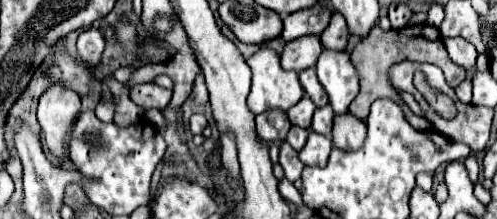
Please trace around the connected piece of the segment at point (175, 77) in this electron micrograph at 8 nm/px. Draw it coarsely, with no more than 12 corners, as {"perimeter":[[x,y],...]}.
{"perimeter":[[181,24],[163,41],[177,51],[163,64],[137,68],[127,86],[151,82],[157,74],[173,80],[168,107],[187,100],[201,68]]}

